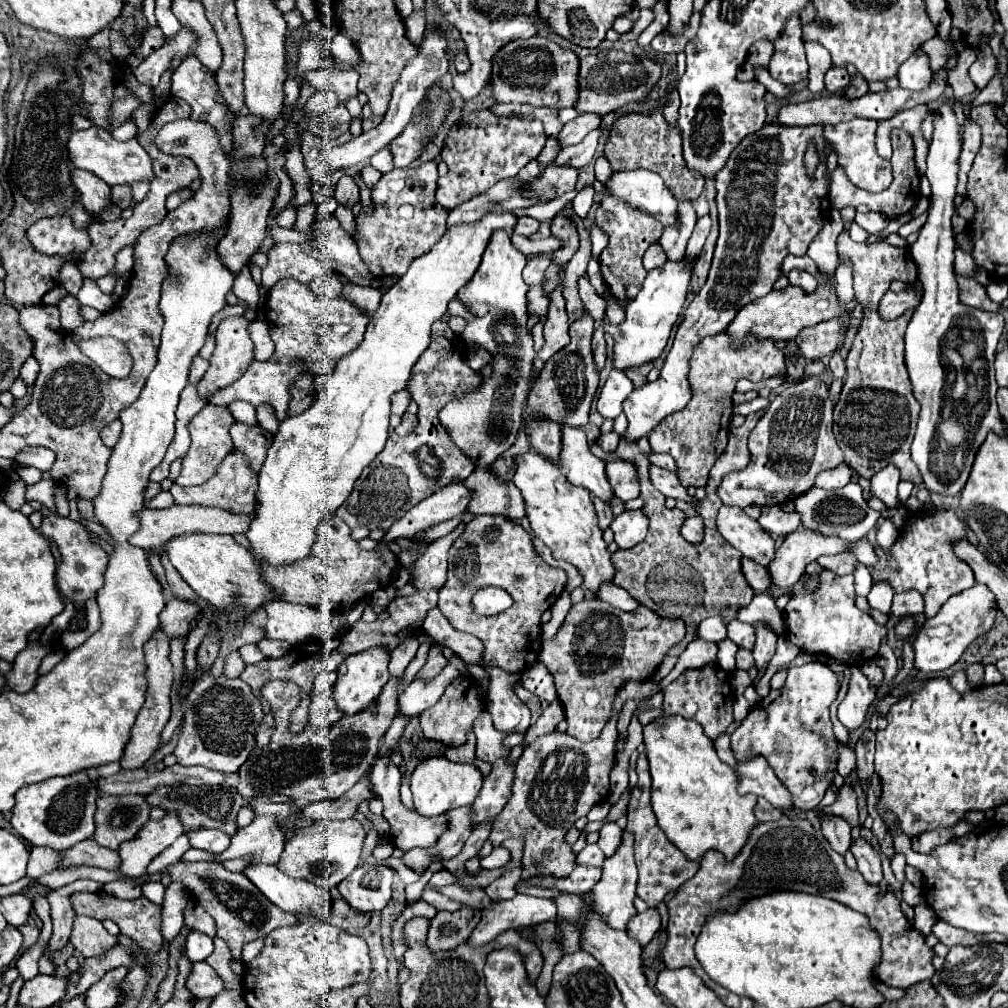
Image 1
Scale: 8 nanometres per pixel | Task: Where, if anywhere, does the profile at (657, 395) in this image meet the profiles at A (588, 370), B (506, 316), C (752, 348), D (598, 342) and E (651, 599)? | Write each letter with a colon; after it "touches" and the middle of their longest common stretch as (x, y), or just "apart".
A: apart
B: apart
C: touches (688, 380)
D: apart
E: touches (635, 440)

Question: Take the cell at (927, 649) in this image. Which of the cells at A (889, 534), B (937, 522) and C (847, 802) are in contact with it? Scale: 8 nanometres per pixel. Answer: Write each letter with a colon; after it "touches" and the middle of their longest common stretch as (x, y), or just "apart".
A: apart
B: touches (950, 597)
C: apart

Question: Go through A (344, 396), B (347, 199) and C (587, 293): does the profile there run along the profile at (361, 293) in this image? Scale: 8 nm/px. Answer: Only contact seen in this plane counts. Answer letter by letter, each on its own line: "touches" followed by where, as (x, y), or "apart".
A: touches (378, 305)
B: apart
C: apart

